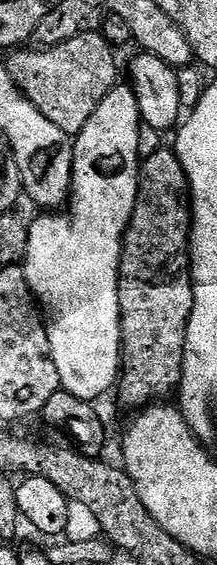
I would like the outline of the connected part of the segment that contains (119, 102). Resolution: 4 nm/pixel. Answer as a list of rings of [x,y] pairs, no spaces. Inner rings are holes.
[[[128,84],[113,86],[102,104],[94,108],[94,116],[86,120],[86,128],[75,135],[72,193],[66,209],[63,212],[44,212],[41,218],[31,219],[28,250],[22,259],[28,287],[32,289],[46,319],[50,356],[54,360],[54,368],[58,368],[60,385],[66,392],[91,403],[95,403],[96,398],[102,397],[111,386],[113,389],[122,373],[118,280],[124,233],[138,196],[142,161],[140,130],[142,119],[136,91]]]

